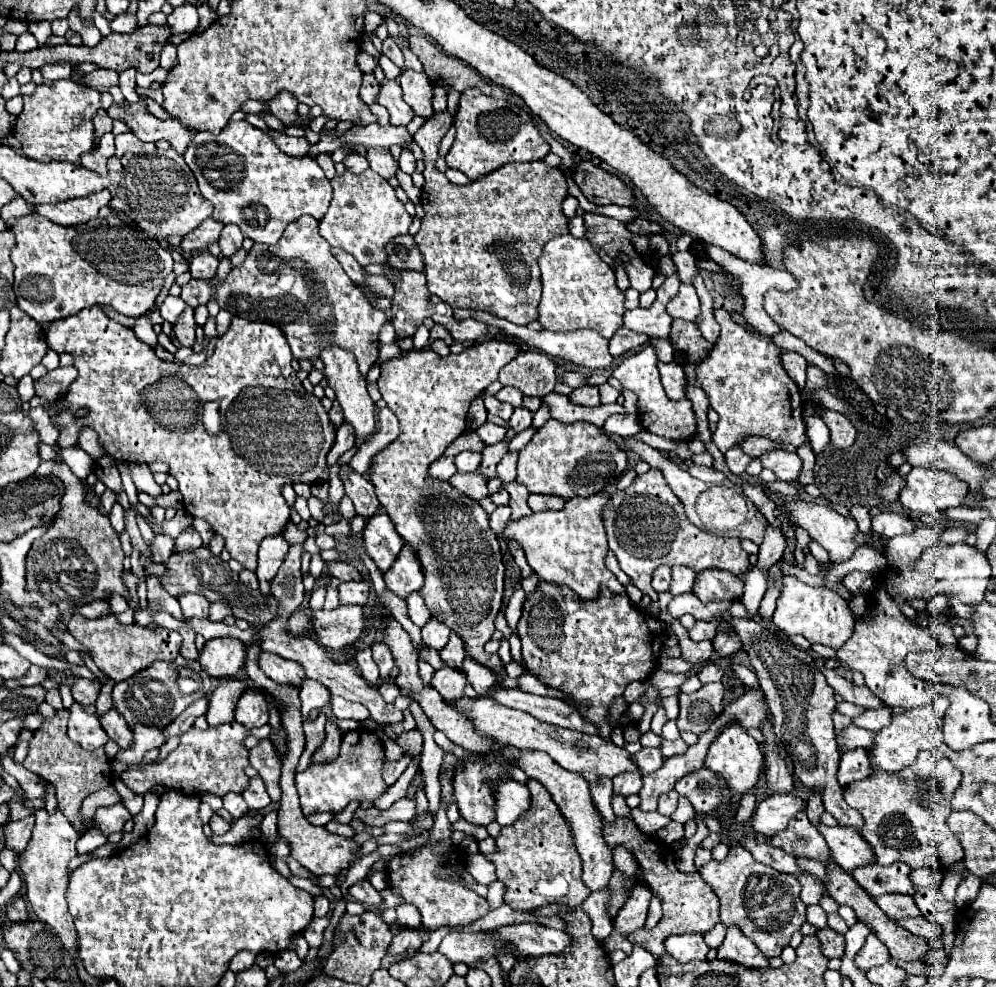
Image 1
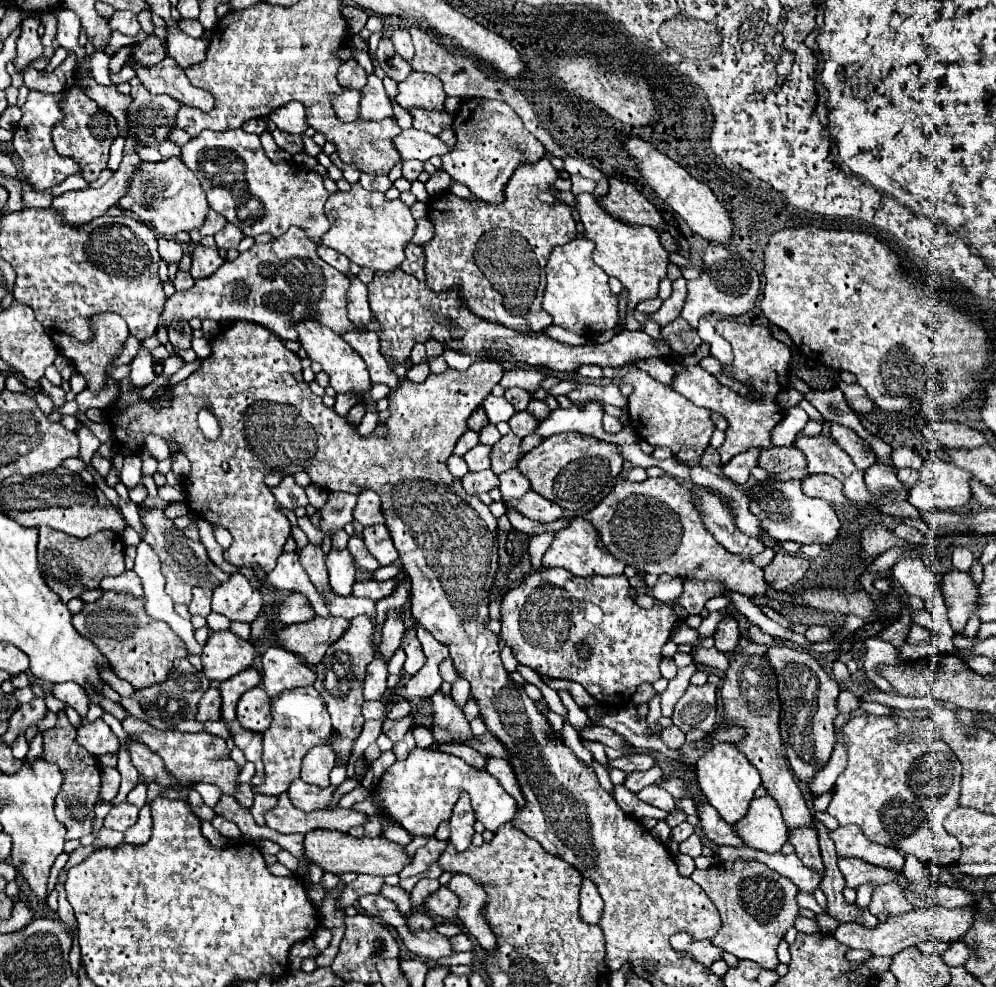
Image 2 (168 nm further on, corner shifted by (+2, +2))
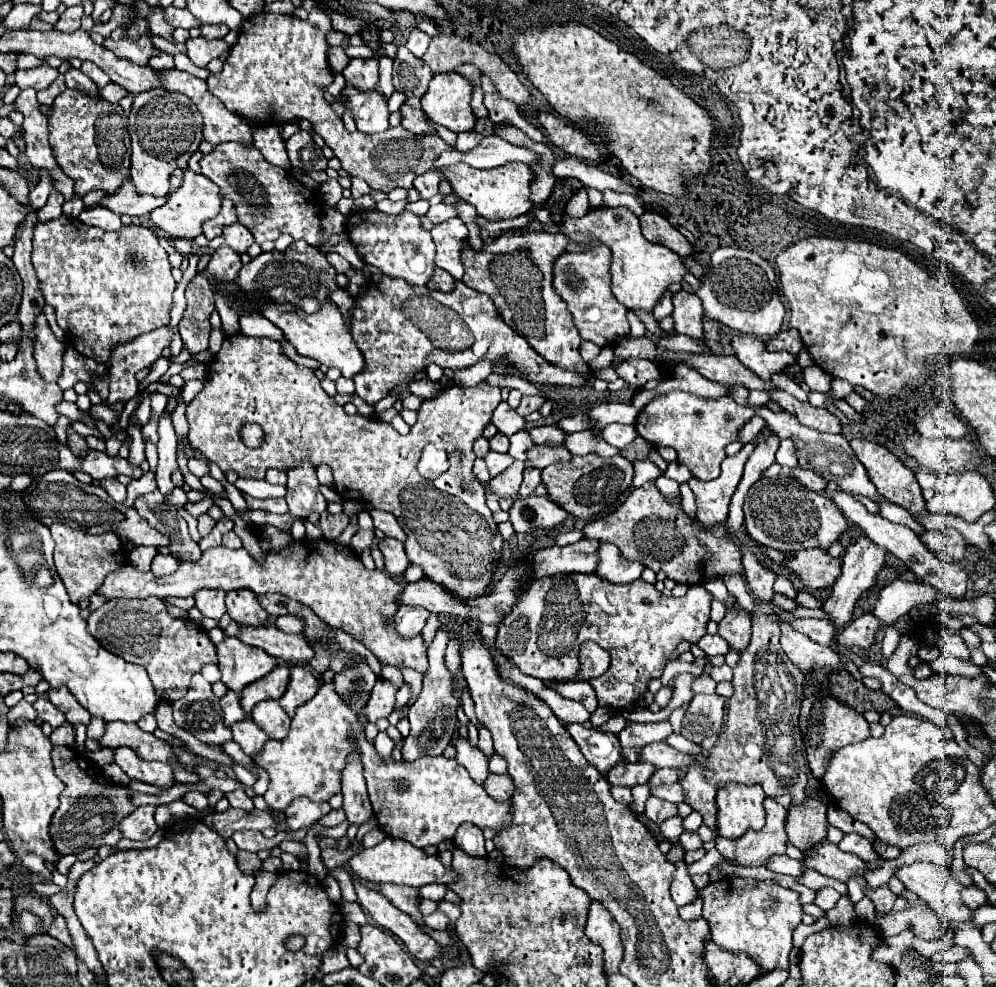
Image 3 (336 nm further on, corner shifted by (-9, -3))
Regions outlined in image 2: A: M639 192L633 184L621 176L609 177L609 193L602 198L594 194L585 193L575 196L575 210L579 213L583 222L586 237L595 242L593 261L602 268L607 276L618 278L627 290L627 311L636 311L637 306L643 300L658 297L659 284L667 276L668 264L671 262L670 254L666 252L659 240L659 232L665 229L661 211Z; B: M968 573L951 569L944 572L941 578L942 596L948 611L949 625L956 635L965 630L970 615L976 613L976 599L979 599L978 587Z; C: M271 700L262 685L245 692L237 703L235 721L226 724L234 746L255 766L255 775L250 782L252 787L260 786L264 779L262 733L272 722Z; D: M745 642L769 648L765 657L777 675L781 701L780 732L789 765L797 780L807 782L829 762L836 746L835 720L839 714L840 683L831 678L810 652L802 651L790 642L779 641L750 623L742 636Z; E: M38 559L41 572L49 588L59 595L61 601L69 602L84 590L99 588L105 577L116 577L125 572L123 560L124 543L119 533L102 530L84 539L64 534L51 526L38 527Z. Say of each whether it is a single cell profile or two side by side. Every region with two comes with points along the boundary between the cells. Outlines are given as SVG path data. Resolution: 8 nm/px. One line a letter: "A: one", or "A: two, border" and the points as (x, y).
A: two, border (598, 198), (598, 203), (610, 215), (624, 223), (646, 225), (659, 231)
B: one
C: two, border (236, 718), (243, 727), (261, 733)
D: one
E: one

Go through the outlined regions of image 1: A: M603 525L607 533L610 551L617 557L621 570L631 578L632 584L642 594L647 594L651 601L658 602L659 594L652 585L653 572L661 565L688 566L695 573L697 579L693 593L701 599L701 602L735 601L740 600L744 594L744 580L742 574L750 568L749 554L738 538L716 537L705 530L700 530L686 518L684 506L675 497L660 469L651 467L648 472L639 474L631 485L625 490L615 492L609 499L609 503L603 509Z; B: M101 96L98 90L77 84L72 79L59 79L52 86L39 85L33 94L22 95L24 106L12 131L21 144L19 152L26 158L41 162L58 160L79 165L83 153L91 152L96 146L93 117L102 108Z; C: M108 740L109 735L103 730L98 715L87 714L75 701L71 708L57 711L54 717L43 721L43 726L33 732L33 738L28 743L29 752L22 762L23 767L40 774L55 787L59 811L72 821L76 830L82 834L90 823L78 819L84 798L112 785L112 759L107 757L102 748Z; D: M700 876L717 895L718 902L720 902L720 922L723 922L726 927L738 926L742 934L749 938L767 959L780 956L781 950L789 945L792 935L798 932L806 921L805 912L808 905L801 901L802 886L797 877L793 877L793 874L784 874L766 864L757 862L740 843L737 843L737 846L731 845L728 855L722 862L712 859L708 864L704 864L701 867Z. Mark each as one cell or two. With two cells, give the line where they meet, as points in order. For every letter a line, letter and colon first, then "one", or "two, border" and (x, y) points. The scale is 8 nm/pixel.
A: two, border (697, 574), (705, 569), (716, 568), (726, 569), (741, 577)
B: one
C: two, border (68, 710), (68, 737), (85, 749), (91, 750), (99, 746), (101, 747)
D: one

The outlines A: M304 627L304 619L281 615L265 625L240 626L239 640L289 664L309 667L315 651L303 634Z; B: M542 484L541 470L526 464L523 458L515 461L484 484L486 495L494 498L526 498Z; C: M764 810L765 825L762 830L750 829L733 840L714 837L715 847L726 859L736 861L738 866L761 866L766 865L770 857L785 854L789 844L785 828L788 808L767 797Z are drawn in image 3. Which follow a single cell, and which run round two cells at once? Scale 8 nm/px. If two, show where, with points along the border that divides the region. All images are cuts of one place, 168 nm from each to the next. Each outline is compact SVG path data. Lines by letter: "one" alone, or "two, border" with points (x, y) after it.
A: two, border (273, 622), (276, 627), (286, 633), (302, 633)
B: two, border (527, 464), (523, 468), (522, 481), (516, 496)
C: one

